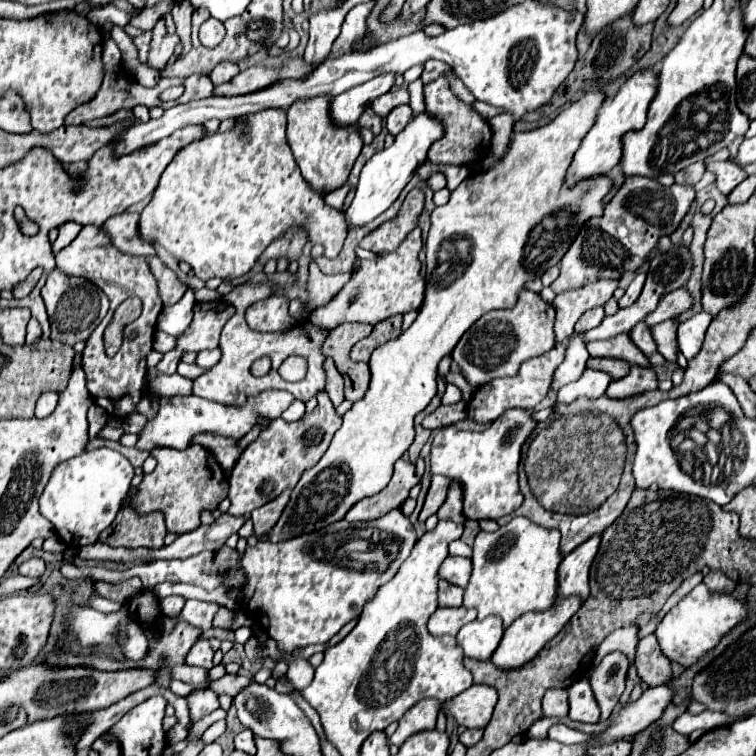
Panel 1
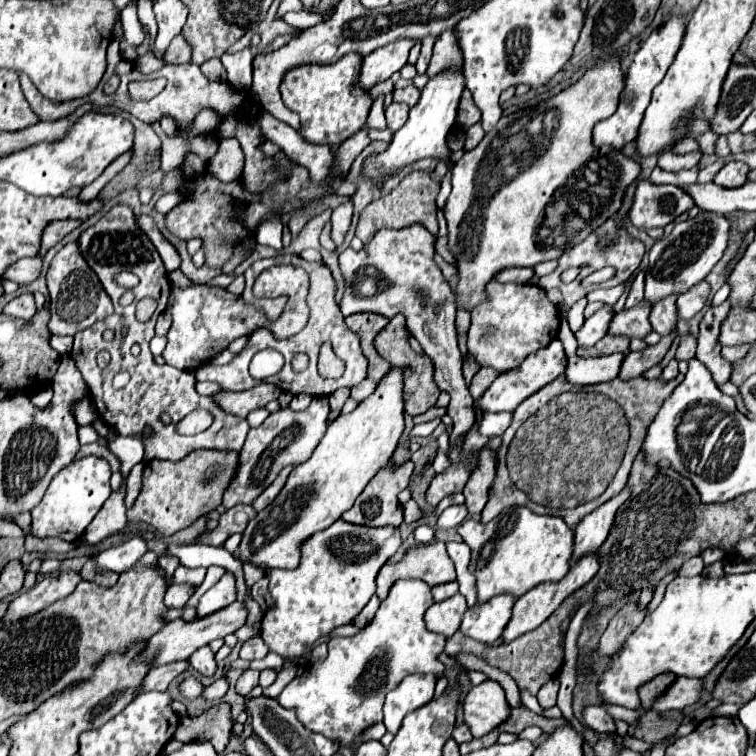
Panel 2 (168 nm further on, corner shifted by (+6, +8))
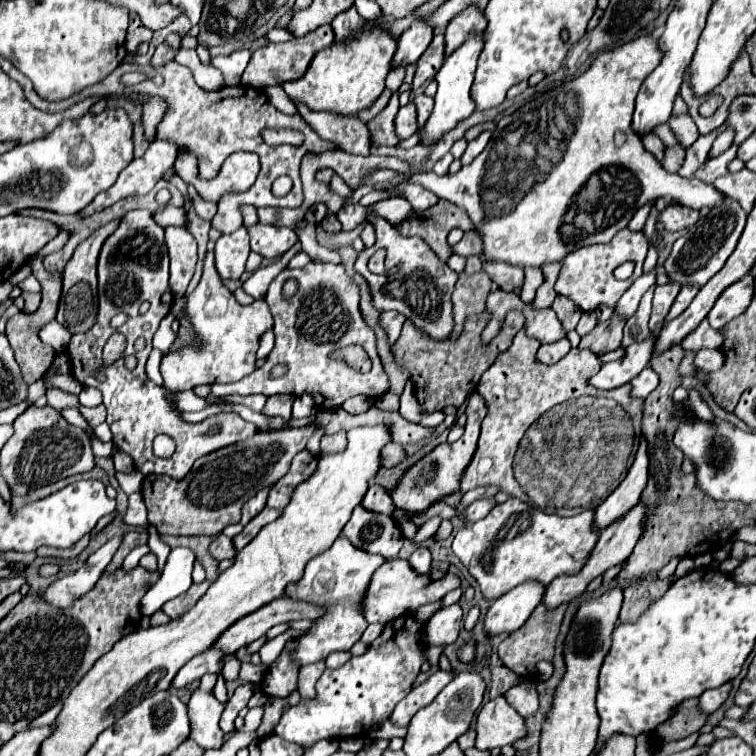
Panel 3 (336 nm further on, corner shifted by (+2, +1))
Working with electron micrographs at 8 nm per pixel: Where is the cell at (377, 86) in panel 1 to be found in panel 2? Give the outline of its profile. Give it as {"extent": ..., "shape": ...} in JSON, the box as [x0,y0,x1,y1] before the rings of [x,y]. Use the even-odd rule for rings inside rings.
{"extent":[360,40,414,88],"shape":[[[396,40],[384,48],[378,48],[376,52],[368,54],[362,64],[360,72],[360,86],[372,88],[376,82],[390,78],[394,72],[398,72],[406,60],[408,52],[414,46],[414,40]]]}

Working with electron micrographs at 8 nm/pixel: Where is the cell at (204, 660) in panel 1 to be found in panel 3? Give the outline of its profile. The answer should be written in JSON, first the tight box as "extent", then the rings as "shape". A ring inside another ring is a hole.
{"extent":[188,673,224,749],"shape":[[[206,673],[200,679],[200,685],[192,693],[192,699],[188,703],[188,717],[190,717],[190,737],[204,747],[204,749],[216,749],[222,747],[222,729],[218,725],[224,703],[216,699],[214,695],[214,685],[216,685],[216,675]]]}

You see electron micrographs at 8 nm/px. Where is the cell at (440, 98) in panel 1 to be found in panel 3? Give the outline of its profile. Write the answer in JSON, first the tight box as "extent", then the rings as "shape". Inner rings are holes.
{"extent":[444,7,486,57],"shape":[[[468,7],[468,11],[464,11],[464,15],[458,15],[458,19],[452,19],[452,23],[448,23],[448,27],[444,31],[446,57],[452,55],[452,51],[456,51],[470,35],[482,33],[484,27],[486,27],[484,15],[482,15],[482,11],[476,11],[476,7]]]}

